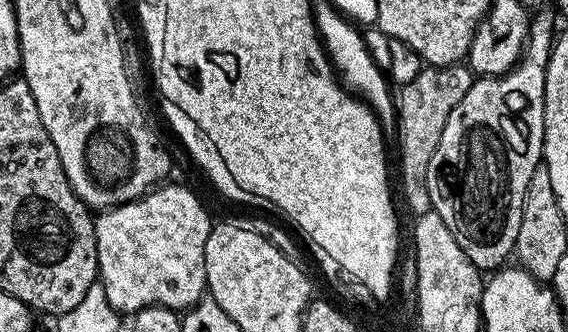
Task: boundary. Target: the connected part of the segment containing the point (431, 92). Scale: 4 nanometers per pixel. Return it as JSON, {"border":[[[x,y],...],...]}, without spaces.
{"border":[[[467,64],[433,65],[421,69],[410,83],[399,86],[395,94],[396,131],[400,145],[400,189],[412,215],[427,213],[432,208],[430,191],[426,187],[426,171],[430,171],[430,159],[438,151],[438,139],[450,119],[450,111],[462,103],[462,95],[470,91],[474,74]]]}

